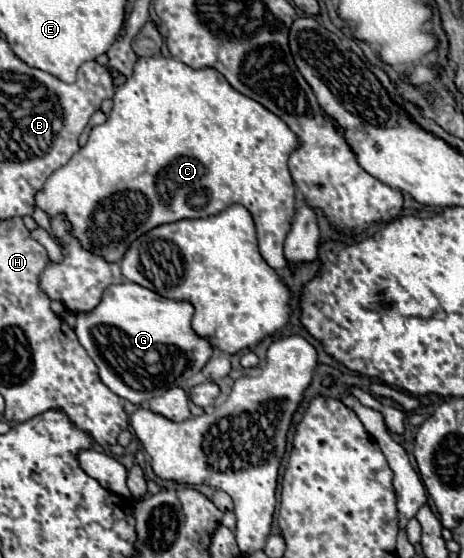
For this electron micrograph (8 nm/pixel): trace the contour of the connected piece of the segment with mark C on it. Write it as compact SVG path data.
M138 58L136 66L134 66L134 74L126 80L126 84L122 84L116 94L114 94L114 108L108 114L108 120L100 126L94 126L90 132L90 138L86 142L84 148L80 148L66 166L62 166L60 170L56 170L44 184L44 188L40 192L36 192L36 208L44 210L50 218L52 216L64 216L70 222L70 230L72 236L76 236L80 240L82 248L88 248L88 252L96 252L96 256L104 256L104 260L108 262L120 262L124 258L124 252L128 250L128 244L132 244L132 240L140 238L144 232L150 232L152 228L160 226L160 224L172 224L176 220L194 220L194 218L208 218L208 216L216 216L222 210L226 210L232 204L242 204L254 218L256 224L256 234L258 234L258 248L262 258L274 268L274 270L282 270L288 266L284 254L282 254L282 246L284 246L284 238L290 230L292 224L292 216L294 216L294 182L290 176L290 170L286 166L290 152L298 146L296 134L286 126L284 120L280 120L276 114L272 114L270 110L266 110L262 104L258 104L256 100L236 92L226 78L214 70L214 68L200 68L194 70L190 66L186 66L184 62L176 60L176 58Z

